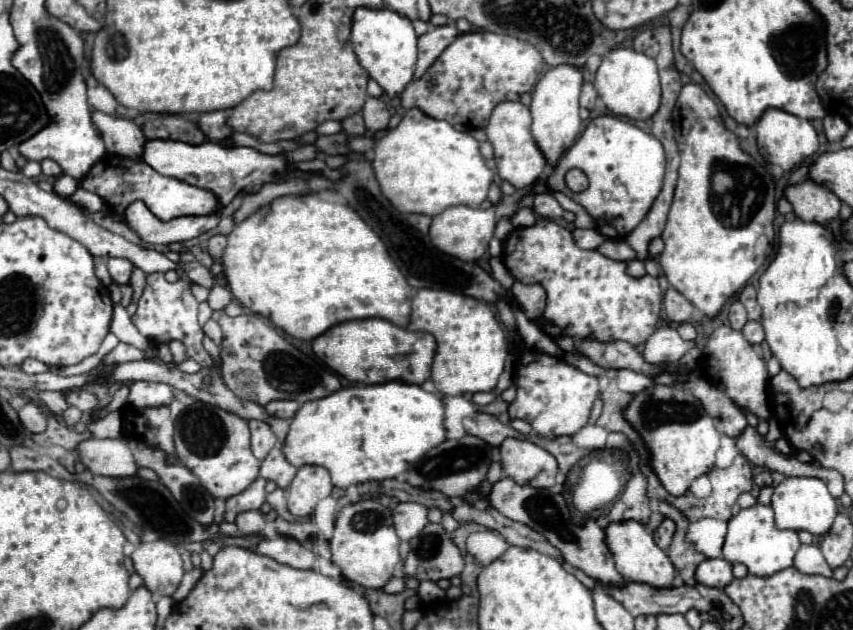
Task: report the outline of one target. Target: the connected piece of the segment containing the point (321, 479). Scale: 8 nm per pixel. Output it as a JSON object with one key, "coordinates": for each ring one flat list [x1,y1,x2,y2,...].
{"coordinates":[[302,466,292,480,292,484,286,488,286,498,288,498,288,510,298,516,312,516,316,504,330,496,332,492,332,482,330,474,322,466]]}

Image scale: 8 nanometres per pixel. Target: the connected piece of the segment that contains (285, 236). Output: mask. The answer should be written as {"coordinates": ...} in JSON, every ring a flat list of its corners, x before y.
{"coordinates":[[314,194,278,198,232,230,221,264,238,302,298,340,316,340,336,324,362,318,384,318,396,326,408,326,412,288,378,234,346,204,324,202]]}

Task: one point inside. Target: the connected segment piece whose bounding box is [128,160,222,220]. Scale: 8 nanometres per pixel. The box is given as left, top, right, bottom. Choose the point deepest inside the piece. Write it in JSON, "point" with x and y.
{"point":[166,197]}

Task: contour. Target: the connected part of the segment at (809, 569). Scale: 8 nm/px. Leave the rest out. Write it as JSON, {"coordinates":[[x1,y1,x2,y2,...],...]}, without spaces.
{"coordinates":[[810,544,810,546,800,546,796,558,794,558,794,566,802,572,802,574,820,574,826,578,832,578,832,570,826,566,826,560,822,558,822,552,818,546]]}

